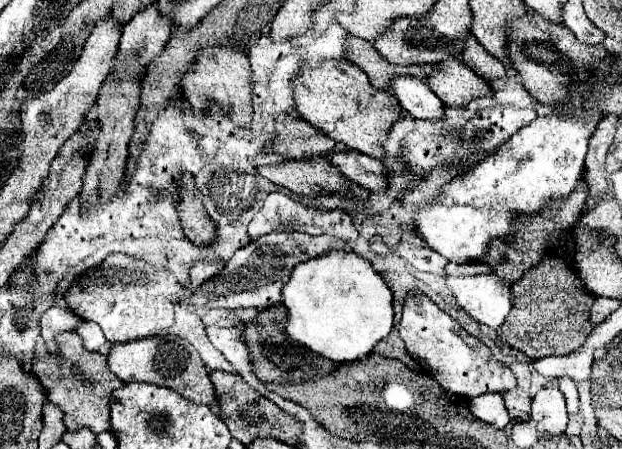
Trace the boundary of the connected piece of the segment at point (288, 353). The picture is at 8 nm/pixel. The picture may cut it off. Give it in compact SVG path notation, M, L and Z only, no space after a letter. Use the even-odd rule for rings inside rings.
M277 305L277 307L269 307L269 309L261 311L255 321L245 325L243 337L245 337L245 341L249 345L249 351L251 351L255 375L261 381L297 385L297 383L303 383L307 379L327 377L337 367L341 367L341 363L333 363L333 361L329 361L321 355L309 353L307 347L301 347L297 341L293 341L285 331L285 323L287 323L287 311L285 311L283 305Z

